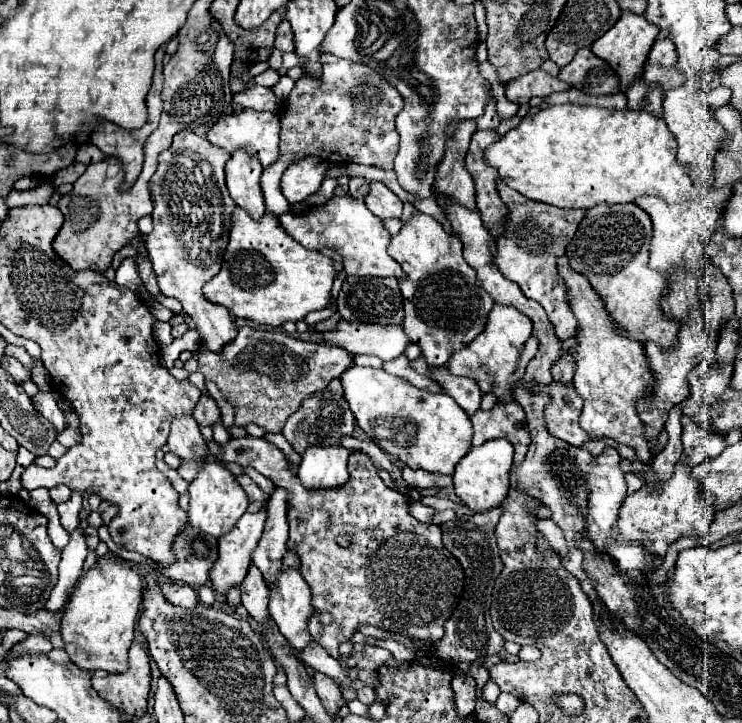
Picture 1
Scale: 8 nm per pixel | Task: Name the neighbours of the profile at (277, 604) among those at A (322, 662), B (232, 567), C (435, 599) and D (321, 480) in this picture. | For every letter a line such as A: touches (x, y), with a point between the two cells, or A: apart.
A: touches (303, 648)
B: apart
C: touches (311, 603)
D: apart

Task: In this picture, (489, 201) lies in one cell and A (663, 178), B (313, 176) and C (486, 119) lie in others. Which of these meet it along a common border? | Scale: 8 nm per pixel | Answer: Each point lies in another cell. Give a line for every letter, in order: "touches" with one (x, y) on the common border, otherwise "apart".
A: touches (487, 162)
B: apart
C: touches (486, 129)

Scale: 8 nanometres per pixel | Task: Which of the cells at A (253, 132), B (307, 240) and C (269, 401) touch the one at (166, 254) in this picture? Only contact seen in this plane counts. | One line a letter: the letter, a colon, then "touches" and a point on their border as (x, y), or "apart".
A: touches (217, 146)
B: apart
C: touches (222, 347)

